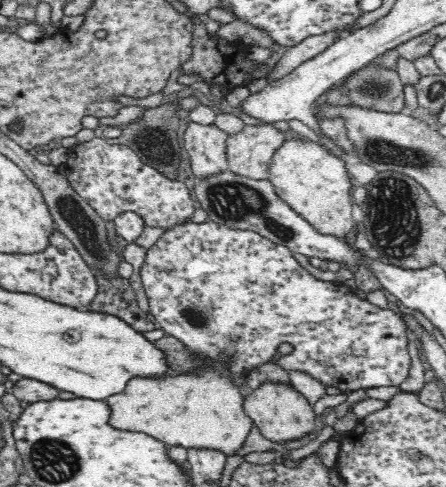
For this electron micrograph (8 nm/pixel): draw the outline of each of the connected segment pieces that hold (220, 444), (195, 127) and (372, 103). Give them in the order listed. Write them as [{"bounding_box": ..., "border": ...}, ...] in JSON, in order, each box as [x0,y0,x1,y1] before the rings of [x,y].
[{"bounding_box":[106,350,254,455],"border":[[[189,350],[196,358],[194,372],[173,372],[160,378],[134,378],[122,394],[106,398],[112,416],[110,426],[130,432],[142,432],[168,446],[184,448],[215,448],[232,455],[244,442],[254,421],[243,407],[245,392],[233,382],[229,369],[231,356],[213,360]]]},{"bounding_box":[184,122,229,178],"border":[[[188,122],[184,132],[184,148],[188,151],[192,172],[197,178],[206,178],[229,170],[226,148],[227,133],[213,123]]]},{"bounding_box":[332,62,406,113],"border":[[[376,62],[344,78],[332,89],[346,91],[350,104],[366,109],[400,113],[406,106],[398,72]]]}]

